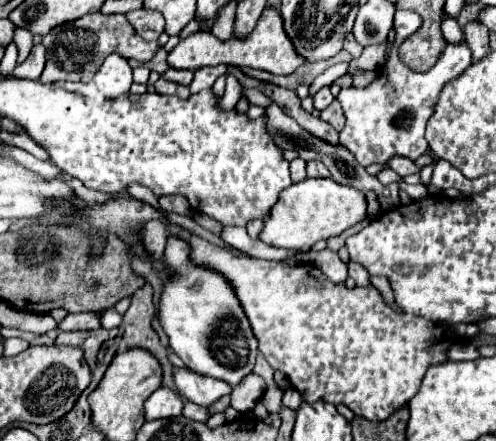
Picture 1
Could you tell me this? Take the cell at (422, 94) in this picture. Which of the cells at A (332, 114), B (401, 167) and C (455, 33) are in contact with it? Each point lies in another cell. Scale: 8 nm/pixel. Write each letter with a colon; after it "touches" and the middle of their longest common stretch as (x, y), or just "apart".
A: touches (343, 114)
B: touches (400, 156)
C: touches (455, 44)

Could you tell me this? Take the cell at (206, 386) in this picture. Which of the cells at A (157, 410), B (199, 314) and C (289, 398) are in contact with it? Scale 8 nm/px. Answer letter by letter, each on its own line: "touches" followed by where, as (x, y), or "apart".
A: touches (180, 395)
B: touches (210, 377)
C: apart

